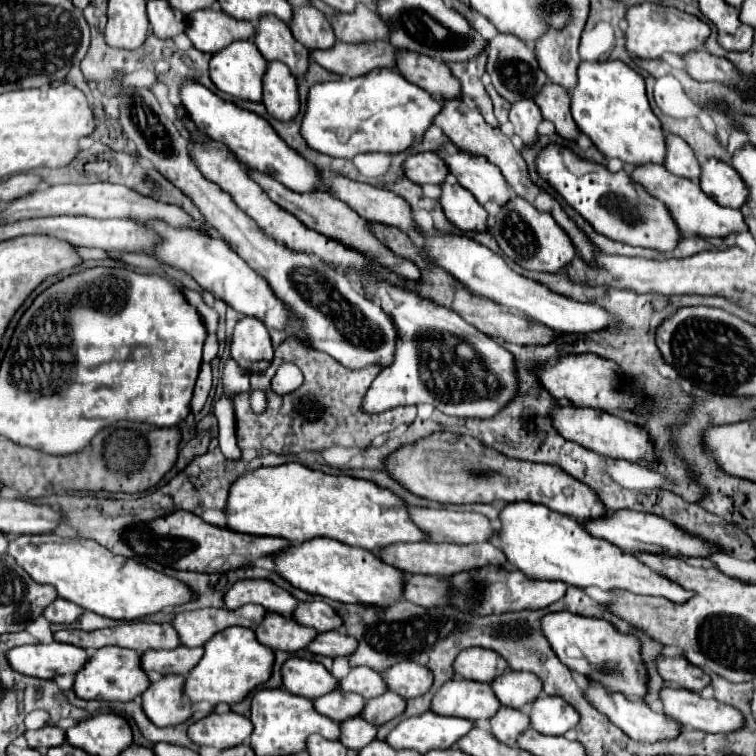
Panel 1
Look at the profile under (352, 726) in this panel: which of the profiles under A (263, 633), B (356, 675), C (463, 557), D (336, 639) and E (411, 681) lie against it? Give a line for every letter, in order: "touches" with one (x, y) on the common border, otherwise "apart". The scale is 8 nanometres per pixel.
A: apart
B: apart
C: apart
D: apart
E: apart

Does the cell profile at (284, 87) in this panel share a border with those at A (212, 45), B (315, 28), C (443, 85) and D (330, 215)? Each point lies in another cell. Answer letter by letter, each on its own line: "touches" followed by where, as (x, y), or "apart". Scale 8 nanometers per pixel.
A: apart
B: apart
C: apart
D: apart

